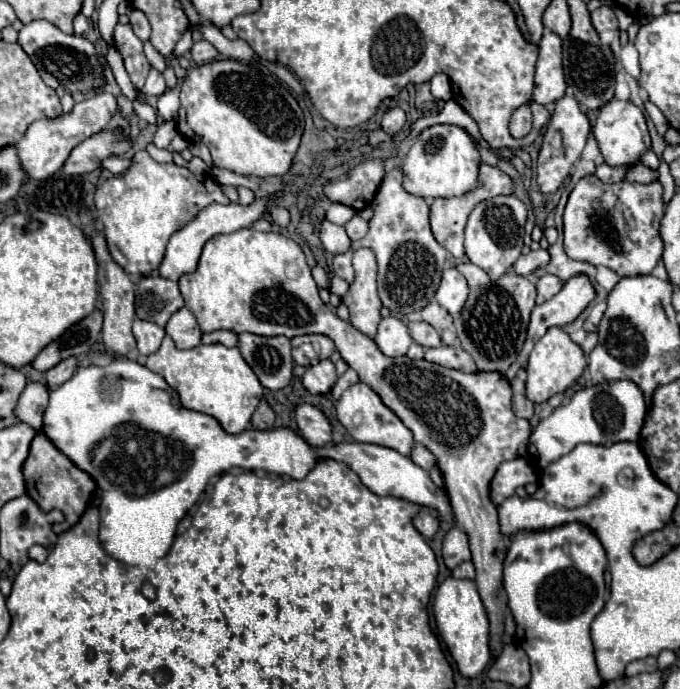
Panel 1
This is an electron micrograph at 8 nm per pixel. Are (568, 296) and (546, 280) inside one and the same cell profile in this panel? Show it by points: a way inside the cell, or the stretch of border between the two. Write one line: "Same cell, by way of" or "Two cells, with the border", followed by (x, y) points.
Two cells, with the border (536, 304), (544, 303), (545, 301), (547, 301), (547, 299), (551, 299), (552, 296), (555, 296), (563, 288), (564, 282)

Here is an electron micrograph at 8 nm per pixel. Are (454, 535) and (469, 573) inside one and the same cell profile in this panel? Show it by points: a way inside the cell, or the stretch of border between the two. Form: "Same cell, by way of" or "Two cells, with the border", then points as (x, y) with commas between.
Two cells, with the border (452, 570), (452, 568), (455, 568), (457, 565), (460, 565), (463, 561), (472, 560)

